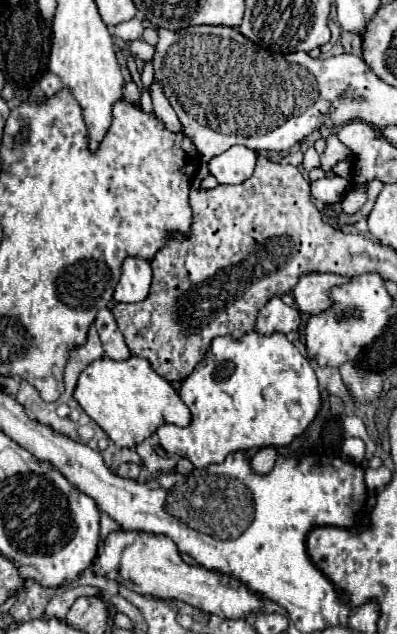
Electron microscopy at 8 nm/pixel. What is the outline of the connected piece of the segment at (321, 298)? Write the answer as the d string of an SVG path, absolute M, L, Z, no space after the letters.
M320 272L302 274L290 294L300 312L320 314L330 304L328 290L336 284L342 284L344 280L348 280L348 278L338 276L338 274L320 274Z

